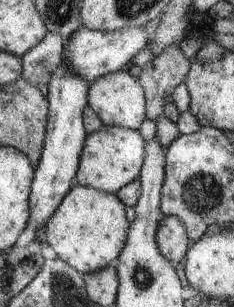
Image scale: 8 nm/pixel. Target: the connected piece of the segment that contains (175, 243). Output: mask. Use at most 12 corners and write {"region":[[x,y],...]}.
{"region":[[164,216],[156,234],[161,253],[177,264],[188,250],[185,223]]}

